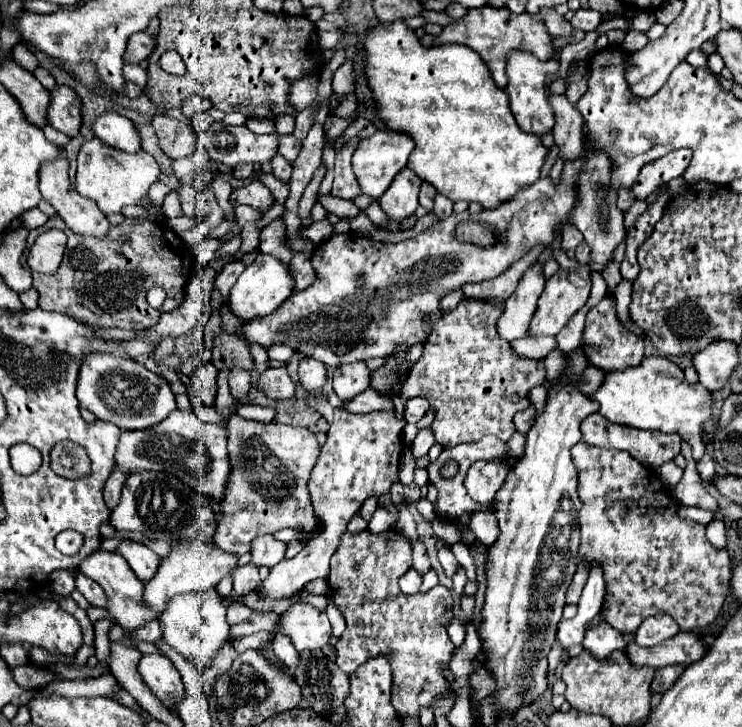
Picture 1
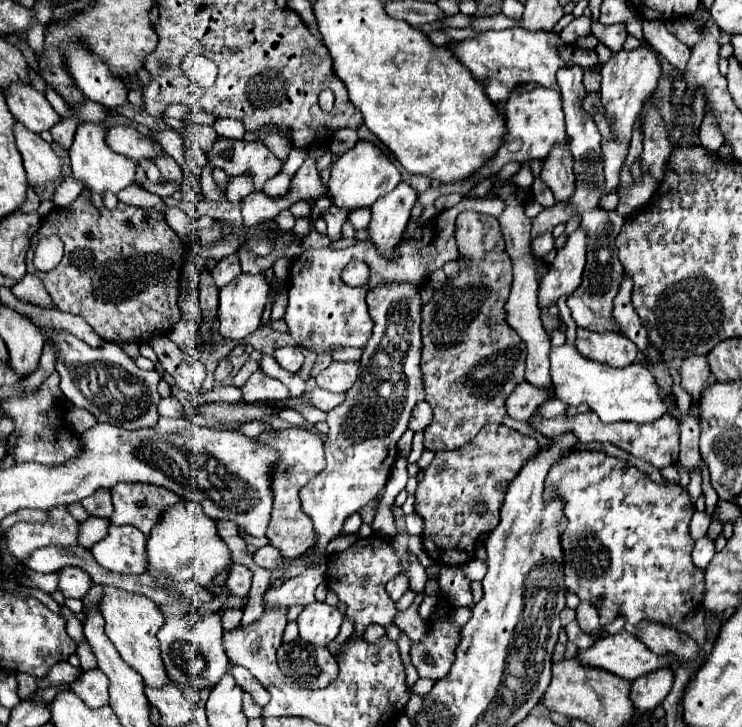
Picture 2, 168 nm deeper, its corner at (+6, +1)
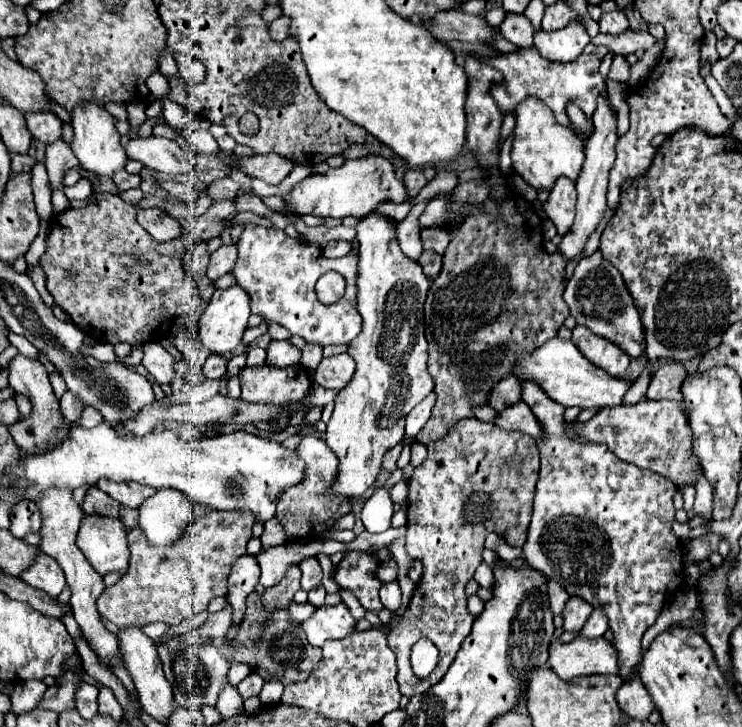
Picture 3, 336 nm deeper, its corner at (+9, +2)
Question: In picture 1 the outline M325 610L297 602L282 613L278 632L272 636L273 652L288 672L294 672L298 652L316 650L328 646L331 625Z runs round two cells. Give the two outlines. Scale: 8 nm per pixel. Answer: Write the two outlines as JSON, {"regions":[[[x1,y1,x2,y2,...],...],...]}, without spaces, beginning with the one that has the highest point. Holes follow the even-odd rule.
{"regions":[[[297,602,282,613,278,634,289,636,295,650,303,652,328,646,331,625,325,610]],[[276,633,272,636,272,648,273,652,278,657,279,661,286,666,288,672,294,672,298,661,298,651,295,650,295,646,290,642,289,636]]]}

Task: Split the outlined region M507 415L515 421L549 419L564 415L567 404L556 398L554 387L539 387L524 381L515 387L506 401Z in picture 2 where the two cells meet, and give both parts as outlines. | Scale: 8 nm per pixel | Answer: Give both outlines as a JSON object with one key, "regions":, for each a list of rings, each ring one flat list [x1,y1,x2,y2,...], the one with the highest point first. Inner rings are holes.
{"regions":[[[527,381,521,382,507,397,507,415,515,421,531,422,537,408,553,398,556,398,554,387,543,388]],[[557,398,553,400,545,401,543,405,537,408,537,411,534,412,535,418,538,419,549,419,556,418,558,416,564,415,567,409,567,404,562,402]]]}

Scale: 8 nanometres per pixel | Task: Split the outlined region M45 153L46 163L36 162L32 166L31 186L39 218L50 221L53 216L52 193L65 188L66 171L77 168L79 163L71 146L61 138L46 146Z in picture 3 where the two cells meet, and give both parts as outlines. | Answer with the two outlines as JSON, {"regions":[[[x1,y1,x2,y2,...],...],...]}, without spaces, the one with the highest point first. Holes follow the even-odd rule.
{"regions":[[[61,138,51,145,46,146,45,168,48,175,48,183,52,192,63,190,66,171,79,166,71,146]],[[36,162,36,164,32,166,31,174,31,186,38,216,40,219,50,221,53,216,51,203,53,192,50,190,45,164]]]}

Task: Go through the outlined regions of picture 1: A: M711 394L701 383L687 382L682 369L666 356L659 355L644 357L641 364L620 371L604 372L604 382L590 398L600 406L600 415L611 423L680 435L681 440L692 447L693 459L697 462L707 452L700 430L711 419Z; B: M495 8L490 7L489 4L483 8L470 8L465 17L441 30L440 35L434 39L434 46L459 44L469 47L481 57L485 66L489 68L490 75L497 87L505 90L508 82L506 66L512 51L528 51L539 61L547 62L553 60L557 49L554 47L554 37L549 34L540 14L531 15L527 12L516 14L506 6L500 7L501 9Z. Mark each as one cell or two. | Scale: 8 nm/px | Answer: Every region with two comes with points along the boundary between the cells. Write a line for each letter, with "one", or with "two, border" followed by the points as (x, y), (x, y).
A: one
B: one

